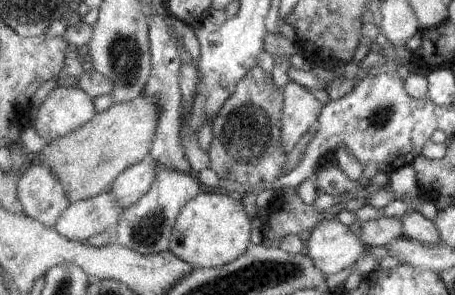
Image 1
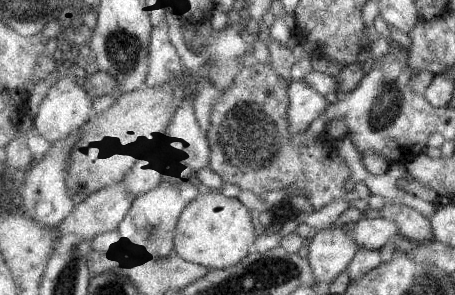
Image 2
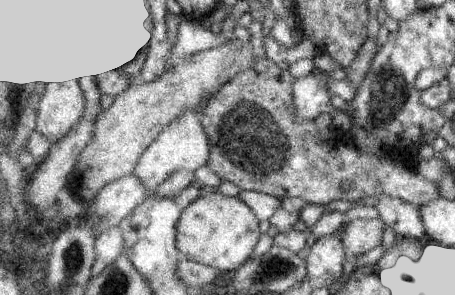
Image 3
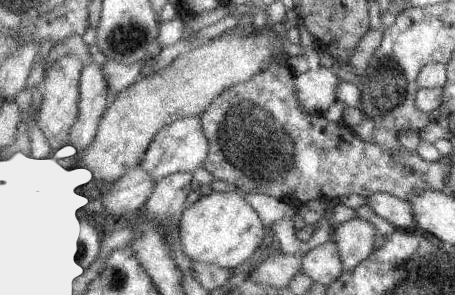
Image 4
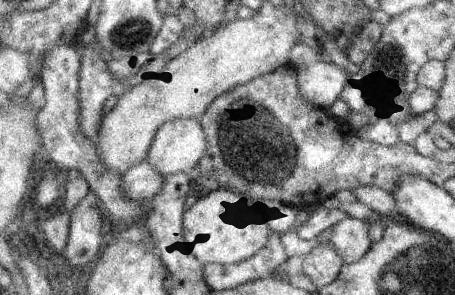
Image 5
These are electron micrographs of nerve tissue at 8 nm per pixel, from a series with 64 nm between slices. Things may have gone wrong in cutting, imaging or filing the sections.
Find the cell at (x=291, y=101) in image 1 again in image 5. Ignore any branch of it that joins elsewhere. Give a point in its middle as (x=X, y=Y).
(x=322, y=84)

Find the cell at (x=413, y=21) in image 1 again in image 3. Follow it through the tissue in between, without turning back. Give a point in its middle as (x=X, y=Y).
(x=400, y=3)

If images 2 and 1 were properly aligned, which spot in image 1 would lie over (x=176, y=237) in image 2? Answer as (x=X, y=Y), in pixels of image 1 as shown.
(x=176, y=237)

